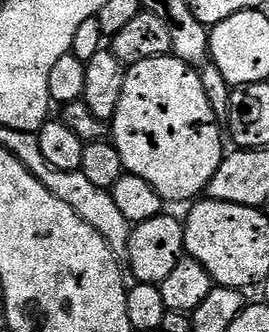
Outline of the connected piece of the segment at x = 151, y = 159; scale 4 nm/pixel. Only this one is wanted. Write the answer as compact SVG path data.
M171 55L127 66L122 99L110 122L110 141L122 155L125 170L146 179L165 203L192 203L207 190L226 156L223 140L221 122L193 66Z

